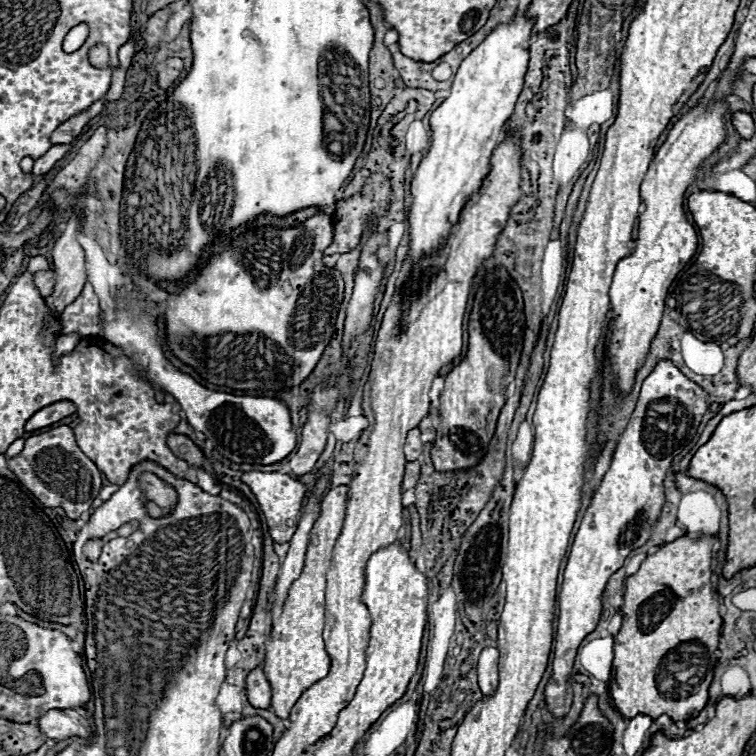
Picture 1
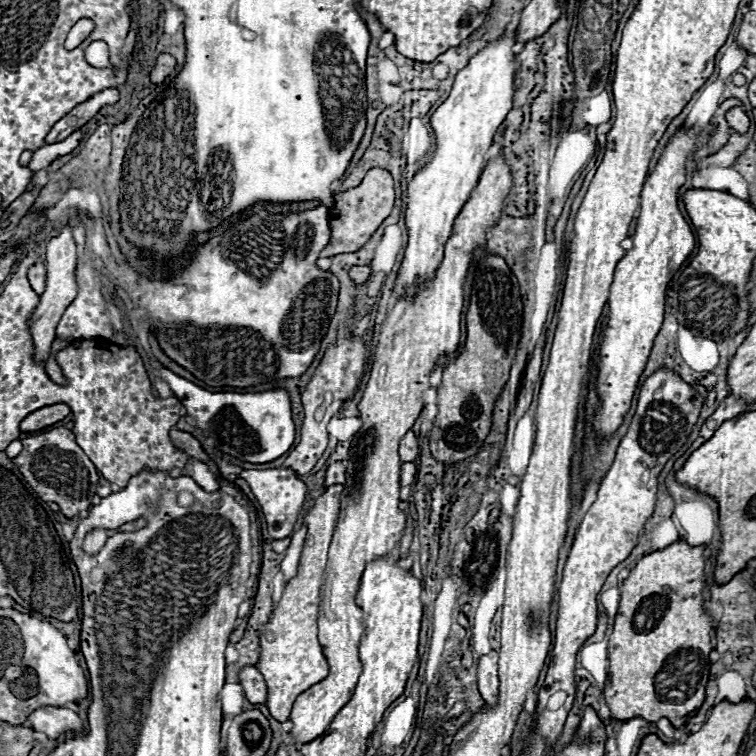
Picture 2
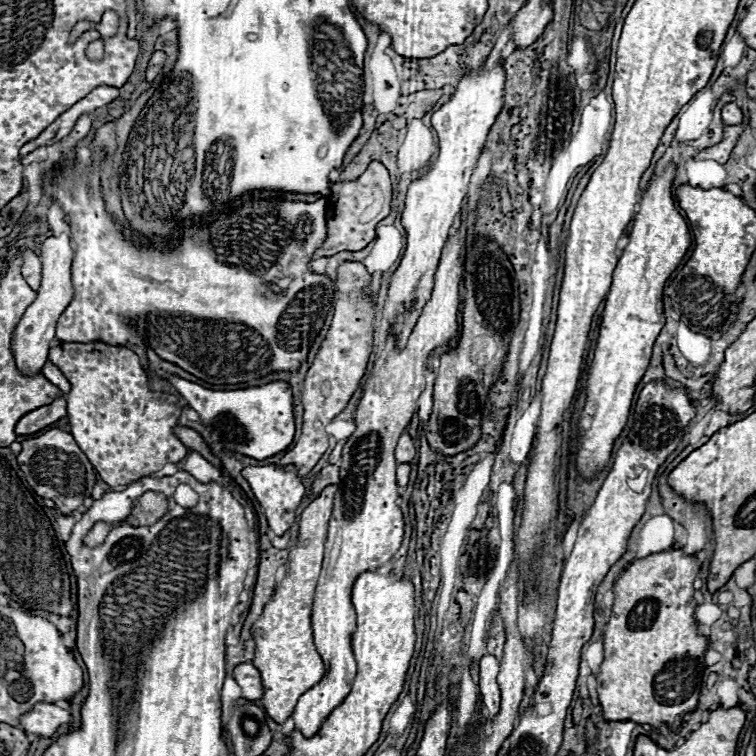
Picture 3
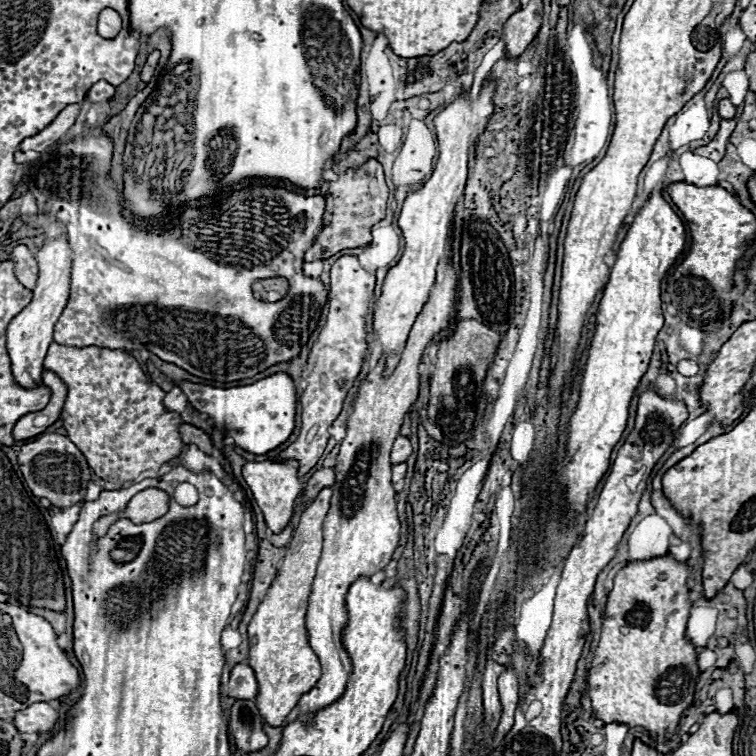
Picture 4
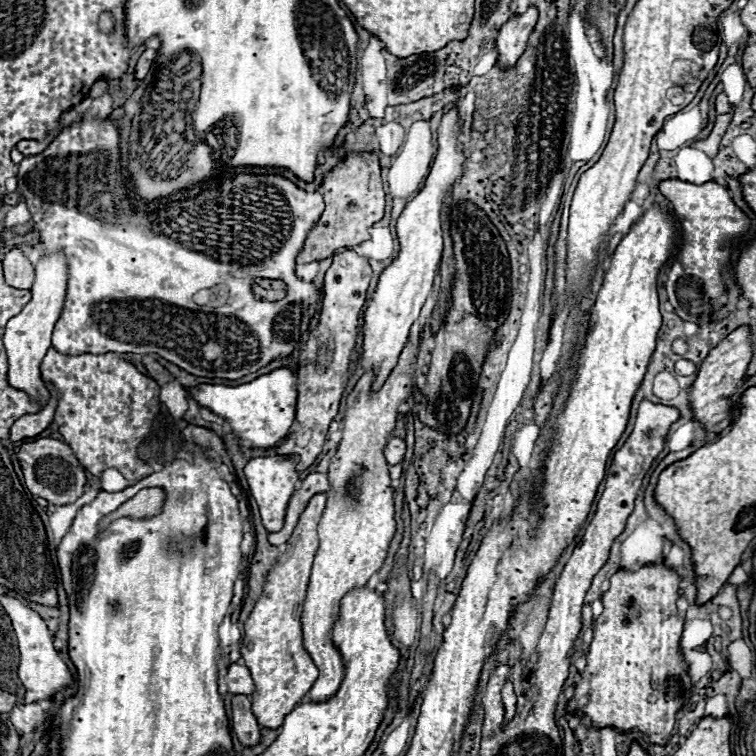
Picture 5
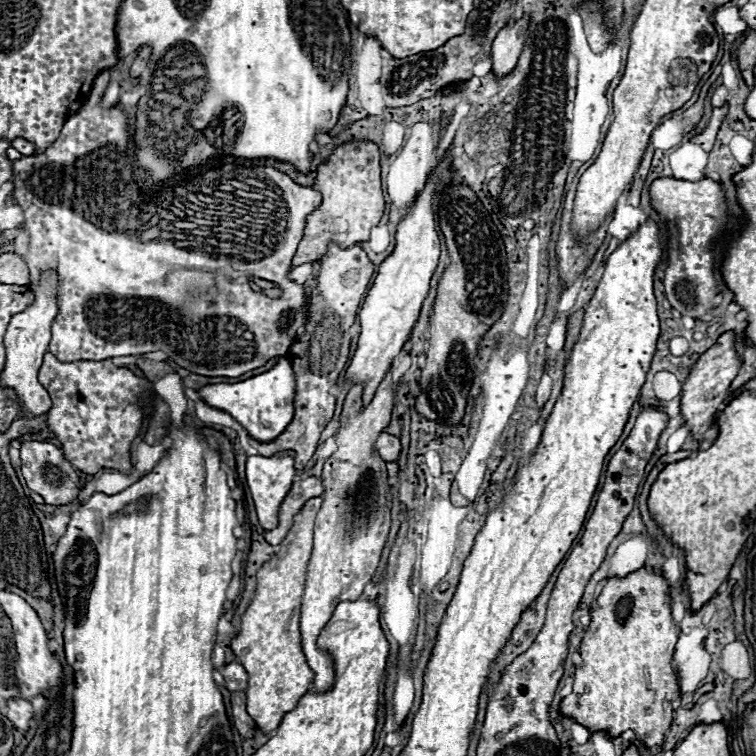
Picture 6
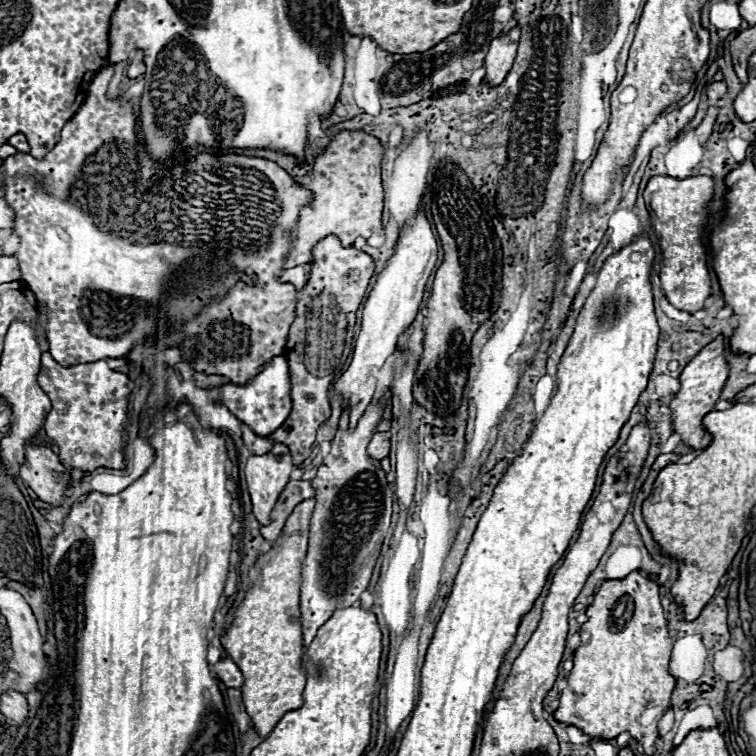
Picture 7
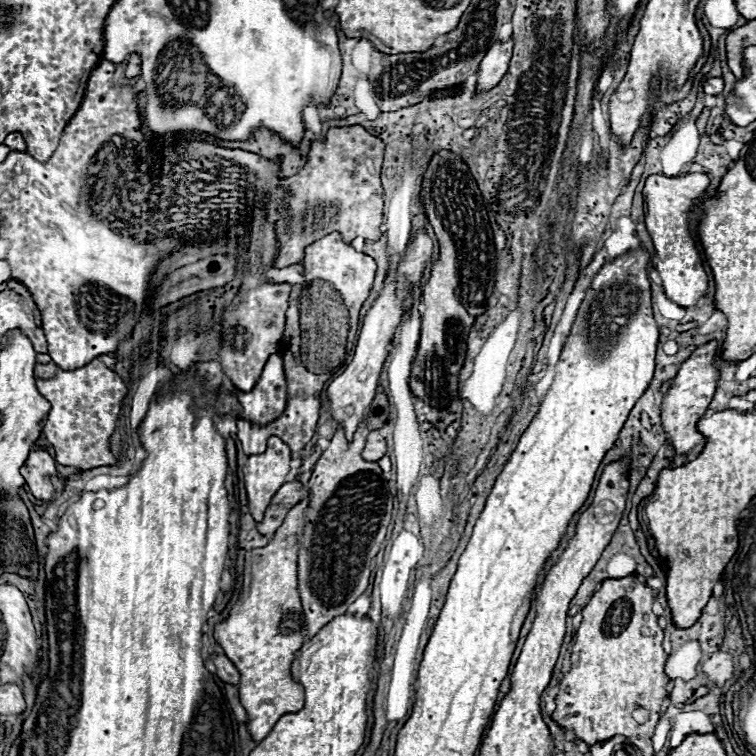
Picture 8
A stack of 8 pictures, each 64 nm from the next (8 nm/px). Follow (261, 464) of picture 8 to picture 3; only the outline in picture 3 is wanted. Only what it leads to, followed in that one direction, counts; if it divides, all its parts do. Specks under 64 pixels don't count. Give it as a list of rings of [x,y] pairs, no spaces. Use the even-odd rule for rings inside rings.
[[[272,464],[270,466],[248,466],[242,470],[242,476],[248,480],[256,500],[264,508],[270,530],[276,536],[284,536],[296,520],[296,508],[306,490],[296,474],[296,468],[284,468],[284,466],[272,466]]]

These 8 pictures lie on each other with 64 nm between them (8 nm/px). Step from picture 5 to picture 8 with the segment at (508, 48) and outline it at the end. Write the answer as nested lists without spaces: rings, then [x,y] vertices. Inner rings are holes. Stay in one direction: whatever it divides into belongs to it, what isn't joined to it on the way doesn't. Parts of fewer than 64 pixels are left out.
[[[512,38],[508,42],[494,42],[488,48],[488,52],[478,68],[478,74],[480,74],[478,90],[492,90],[506,76],[510,58],[512,58],[512,48],[514,48]]]

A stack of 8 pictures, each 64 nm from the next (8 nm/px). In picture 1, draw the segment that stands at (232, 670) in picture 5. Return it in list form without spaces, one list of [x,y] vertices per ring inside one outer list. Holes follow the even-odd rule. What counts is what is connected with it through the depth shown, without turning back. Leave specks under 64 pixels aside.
[[[256,668],[256,670],[252,670],[248,674],[248,678],[246,678],[246,692],[248,692],[248,700],[250,700],[252,706],[264,708],[264,710],[270,708],[272,688],[270,688],[270,682],[264,676],[262,668]]]

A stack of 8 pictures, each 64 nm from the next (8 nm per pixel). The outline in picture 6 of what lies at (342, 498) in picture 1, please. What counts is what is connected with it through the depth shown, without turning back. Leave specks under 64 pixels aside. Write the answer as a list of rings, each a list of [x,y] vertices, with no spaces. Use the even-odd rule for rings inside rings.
[[[322,496],[310,498],[302,506],[294,516],[294,526],[282,542],[282,552],[276,554],[276,566],[262,566],[258,570],[256,594],[230,644],[236,660],[248,672],[248,714],[262,732],[276,730],[284,714],[298,706],[298,700],[310,690],[314,680],[314,672],[300,646],[300,602],[306,586],[306,572],[314,544],[314,522],[320,506]]]

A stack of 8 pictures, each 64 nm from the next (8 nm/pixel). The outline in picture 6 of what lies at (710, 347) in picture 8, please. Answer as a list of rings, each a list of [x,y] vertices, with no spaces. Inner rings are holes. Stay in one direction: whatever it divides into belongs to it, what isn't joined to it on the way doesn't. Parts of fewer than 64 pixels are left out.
[[[726,332],[718,338],[718,342],[708,348],[700,360],[692,366],[684,386],[682,386],[682,416],[686,418],[684,426],[690,428],[696,440],[700,442],[714,442],[718,438],[718,426],[716,426],[716,414],[720,412],[720,404],[726,402],[726,398],[732,396],[730,384],[738,376],[738,370],[742,366],[740,358],[740,338],[736,332]]]

